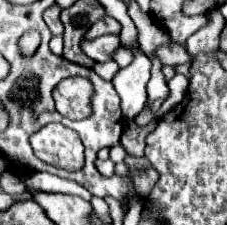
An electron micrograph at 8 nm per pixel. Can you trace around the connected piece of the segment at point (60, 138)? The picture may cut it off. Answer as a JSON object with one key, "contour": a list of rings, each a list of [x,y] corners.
{"contour":[[[49,123],[31,135],[35,155],[55,167],[75,171],[83,163],[83,143],[79,135],[63,123]]]}

